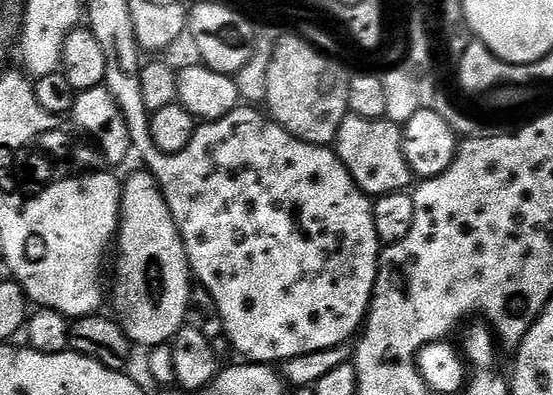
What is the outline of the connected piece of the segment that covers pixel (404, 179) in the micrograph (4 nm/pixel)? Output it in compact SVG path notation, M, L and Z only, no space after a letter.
M348 114L333 147L339 159L349 169L355 184L368 197L397 193L412 186L413 172L403 152L403 132L400 124L392 123L388 118L362 119Z

